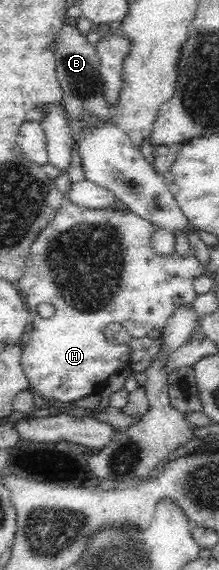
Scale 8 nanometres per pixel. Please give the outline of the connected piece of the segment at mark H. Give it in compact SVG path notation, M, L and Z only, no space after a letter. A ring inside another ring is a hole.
M64 198L61 202L61 207L57 210L53 219L39 232L36 240L32 243L29 250L27 260L27 269L24 276L18 281L17 287L24 291L27 311L29 312L30 322L32 322L32 332L28 334L30 339L25 342L22 347L21 365L25 376L30 382L32 392L35 392L39 397L52 396L53 401L61 403L72 403L74 401L94 394L98 388L103 388L111 375L123 371L128 365L129 356L131 355L130 345L127 343L111 344L106 337L106 326L109 324L120 324L132 338L144 338L148 336L148 332L156 329L160 334L163 333L163 328L168 322L168 319L174 314L177 307L188 307L192 304L198 293L194 289L194 281L203 274L203 266L198 262L198 259L193 255L189 238L182 231L172 232L174 235L174 250L170 254L156 254L151 245L151 238L154 234L155 226L140 218L140 215L134 214L130 210L118 211L112 206L101 209L88 209L83 206L76 206L75 203ZM42 302L48 302L55 308L54 315L48 319L44 319L36 312L36 307Z

